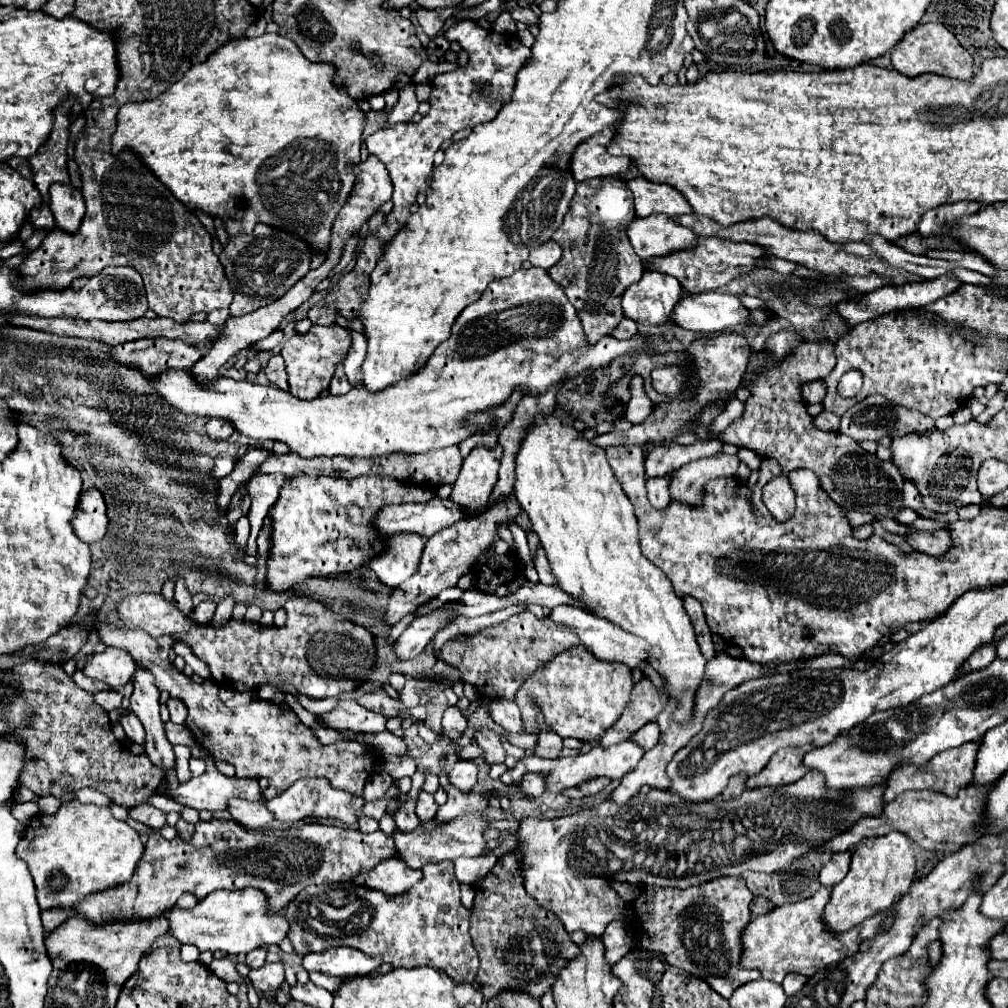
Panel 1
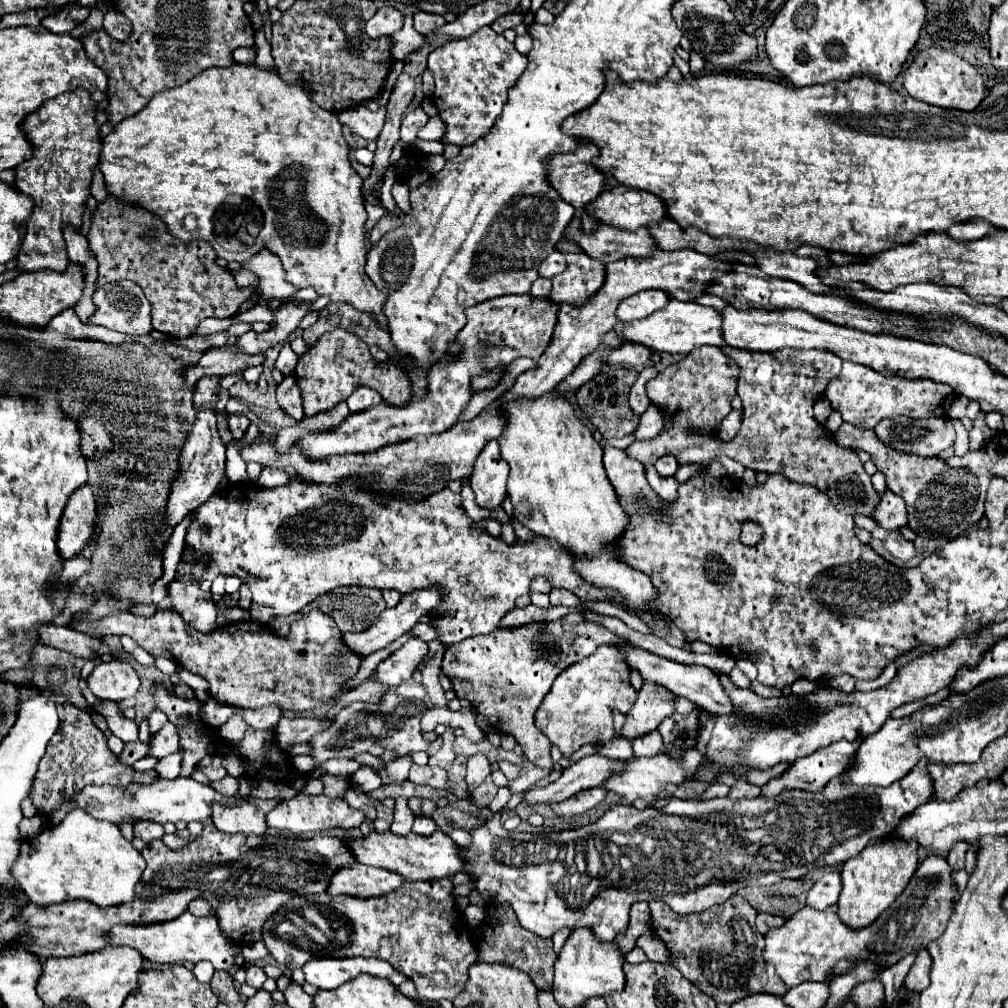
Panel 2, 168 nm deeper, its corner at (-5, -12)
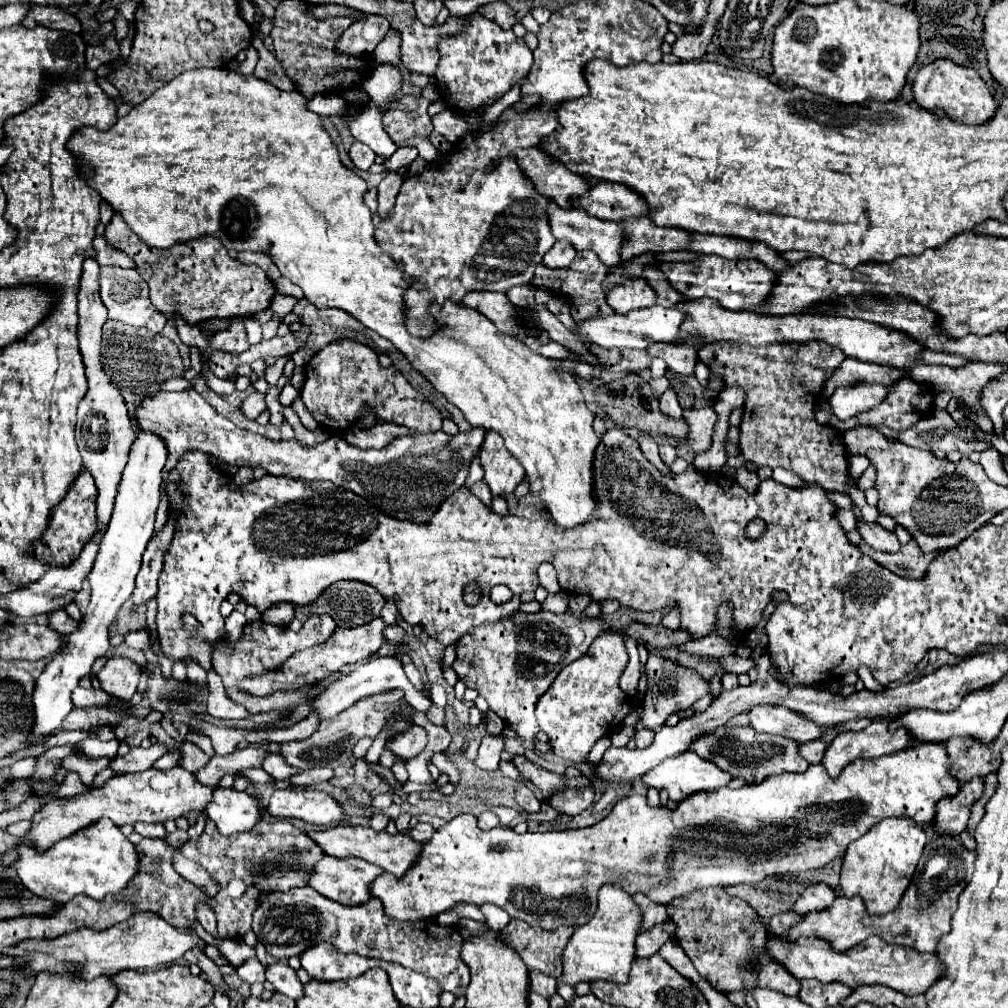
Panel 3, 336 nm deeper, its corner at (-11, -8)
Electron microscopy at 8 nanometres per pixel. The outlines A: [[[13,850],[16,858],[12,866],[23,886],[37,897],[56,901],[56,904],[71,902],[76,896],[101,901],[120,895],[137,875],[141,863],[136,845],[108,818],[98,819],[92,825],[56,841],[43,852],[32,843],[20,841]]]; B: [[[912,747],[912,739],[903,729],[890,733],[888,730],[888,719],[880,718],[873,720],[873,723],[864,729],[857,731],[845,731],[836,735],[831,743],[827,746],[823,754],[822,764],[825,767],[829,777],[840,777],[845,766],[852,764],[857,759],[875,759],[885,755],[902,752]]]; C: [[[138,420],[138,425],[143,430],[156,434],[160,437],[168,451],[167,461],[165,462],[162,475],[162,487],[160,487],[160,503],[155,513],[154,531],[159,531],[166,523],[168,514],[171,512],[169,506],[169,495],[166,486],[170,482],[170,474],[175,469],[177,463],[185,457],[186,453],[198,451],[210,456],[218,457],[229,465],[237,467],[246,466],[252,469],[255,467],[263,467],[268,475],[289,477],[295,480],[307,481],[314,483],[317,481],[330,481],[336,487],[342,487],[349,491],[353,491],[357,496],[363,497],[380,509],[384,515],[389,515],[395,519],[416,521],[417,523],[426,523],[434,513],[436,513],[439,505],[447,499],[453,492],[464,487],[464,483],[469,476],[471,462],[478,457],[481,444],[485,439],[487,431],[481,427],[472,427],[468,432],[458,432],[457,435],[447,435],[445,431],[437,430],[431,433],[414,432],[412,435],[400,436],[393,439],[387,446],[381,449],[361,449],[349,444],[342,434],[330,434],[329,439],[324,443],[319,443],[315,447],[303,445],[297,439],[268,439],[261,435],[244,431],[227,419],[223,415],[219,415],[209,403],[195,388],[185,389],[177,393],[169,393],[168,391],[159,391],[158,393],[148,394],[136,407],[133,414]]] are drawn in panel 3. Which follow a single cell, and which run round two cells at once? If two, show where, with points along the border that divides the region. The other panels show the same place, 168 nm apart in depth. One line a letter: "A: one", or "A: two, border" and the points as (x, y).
A: one
B: one
C: one

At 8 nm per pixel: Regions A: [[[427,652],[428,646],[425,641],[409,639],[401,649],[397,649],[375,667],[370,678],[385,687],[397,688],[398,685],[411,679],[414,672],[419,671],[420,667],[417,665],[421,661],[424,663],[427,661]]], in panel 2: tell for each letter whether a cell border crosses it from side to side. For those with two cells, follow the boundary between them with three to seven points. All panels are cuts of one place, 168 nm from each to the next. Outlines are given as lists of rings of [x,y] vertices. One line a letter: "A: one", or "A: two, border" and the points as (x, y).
A: one

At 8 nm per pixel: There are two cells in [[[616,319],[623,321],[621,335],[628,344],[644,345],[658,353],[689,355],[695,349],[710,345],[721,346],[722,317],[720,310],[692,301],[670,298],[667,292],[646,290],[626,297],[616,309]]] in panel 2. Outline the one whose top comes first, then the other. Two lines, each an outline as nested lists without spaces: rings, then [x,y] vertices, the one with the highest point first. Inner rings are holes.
[[[646,290],[626,297],[616,309],[616,319],[618,321],[629,322],[645,318],[651,313],[663,309],[667,305],[670,296],[667,292],[657,290]]]
[[[669,298],[667,305],[645,318],[625,322],[621,335],[628,344],[644,345],[658,353],[689,355],[695,349],[710,345],[721,346],[722,317],[720,310],[713,307],[698,305],[692,301],[679,301]]]

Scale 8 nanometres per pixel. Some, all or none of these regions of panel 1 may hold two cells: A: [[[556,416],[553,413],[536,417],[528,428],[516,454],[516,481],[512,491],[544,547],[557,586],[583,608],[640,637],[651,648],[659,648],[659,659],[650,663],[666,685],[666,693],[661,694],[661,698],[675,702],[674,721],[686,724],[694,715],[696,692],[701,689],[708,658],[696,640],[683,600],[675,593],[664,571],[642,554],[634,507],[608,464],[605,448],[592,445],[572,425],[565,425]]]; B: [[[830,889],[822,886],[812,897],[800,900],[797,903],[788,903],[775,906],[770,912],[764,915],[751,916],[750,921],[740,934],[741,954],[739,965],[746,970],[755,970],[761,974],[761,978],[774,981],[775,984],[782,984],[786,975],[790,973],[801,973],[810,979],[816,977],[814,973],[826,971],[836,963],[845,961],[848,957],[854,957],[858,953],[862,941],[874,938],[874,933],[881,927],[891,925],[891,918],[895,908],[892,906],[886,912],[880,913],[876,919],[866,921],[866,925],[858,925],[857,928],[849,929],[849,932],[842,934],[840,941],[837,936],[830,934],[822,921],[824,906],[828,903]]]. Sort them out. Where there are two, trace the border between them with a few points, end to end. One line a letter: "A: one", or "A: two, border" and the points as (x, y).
A: one
B: one

